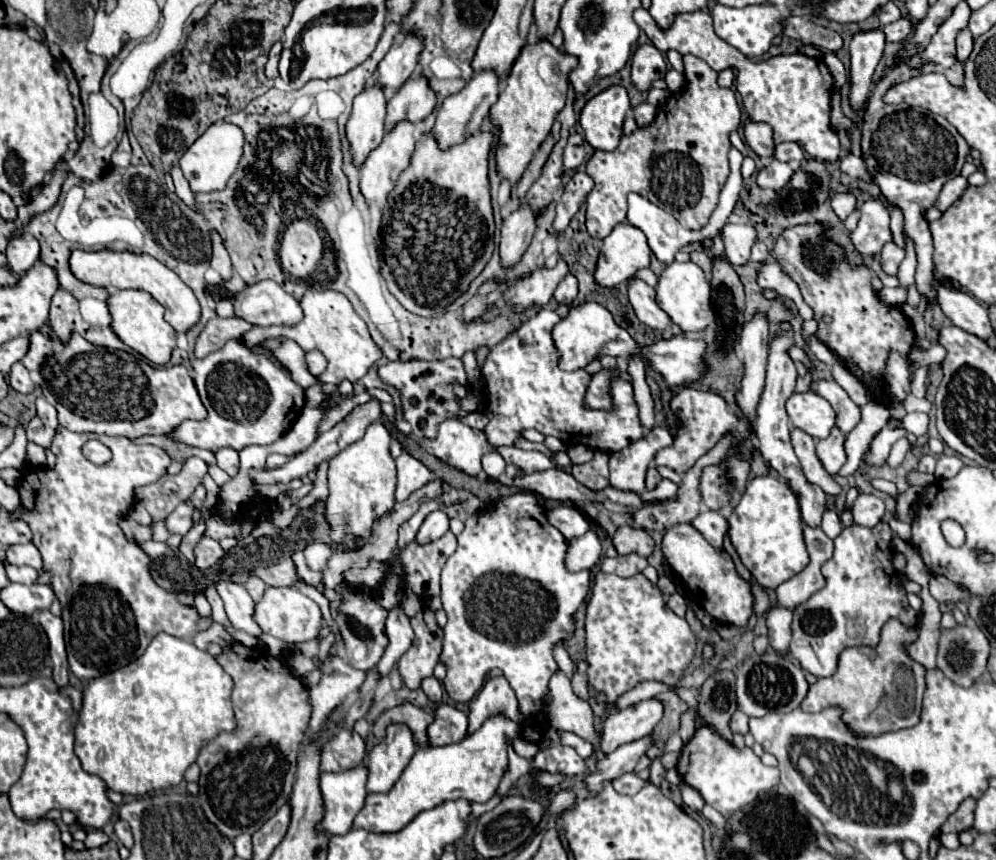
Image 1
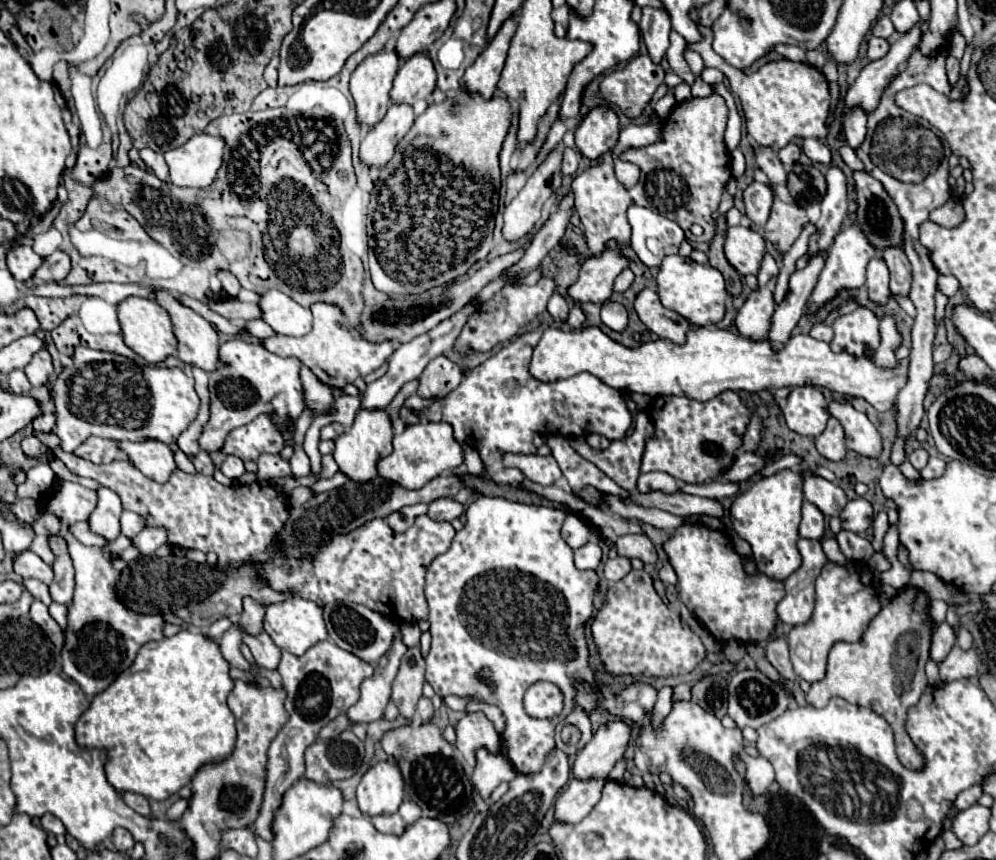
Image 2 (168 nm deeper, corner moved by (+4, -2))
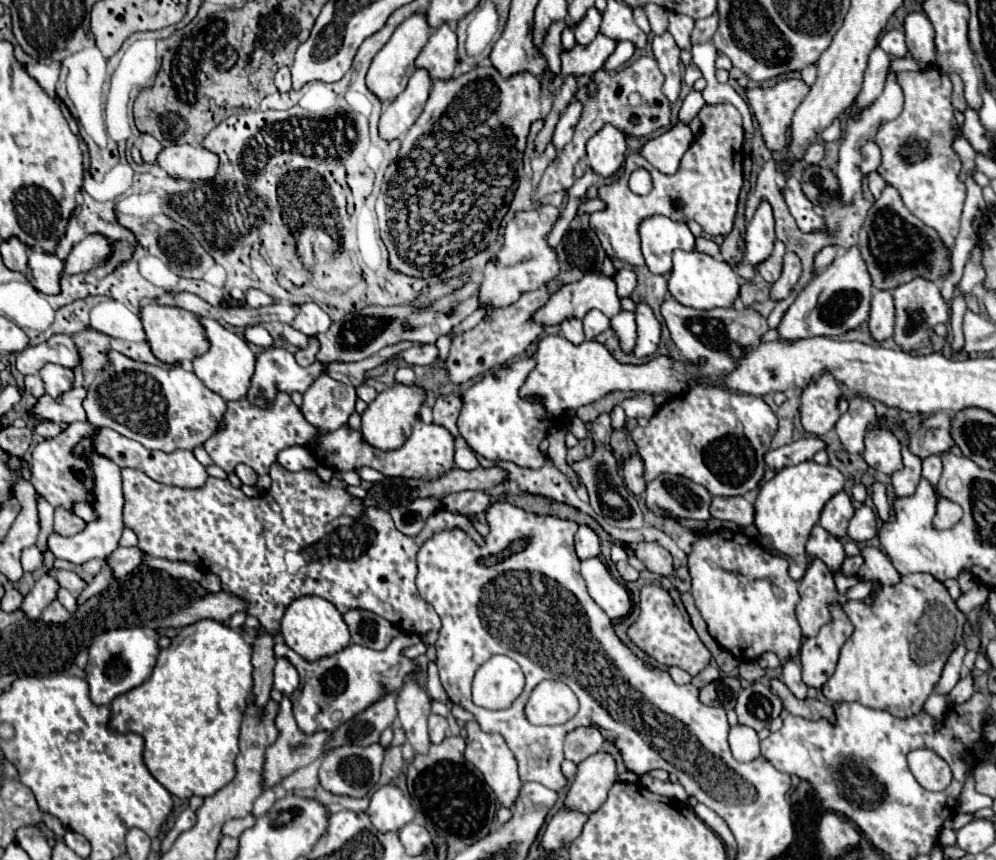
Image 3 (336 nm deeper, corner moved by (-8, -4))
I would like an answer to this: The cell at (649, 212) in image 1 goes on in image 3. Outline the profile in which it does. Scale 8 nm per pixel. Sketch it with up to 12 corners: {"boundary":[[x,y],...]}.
{"boundary":[[641,222],[641,252],[653,274],[671,272],[673,250],[695,250],[685,222]]}

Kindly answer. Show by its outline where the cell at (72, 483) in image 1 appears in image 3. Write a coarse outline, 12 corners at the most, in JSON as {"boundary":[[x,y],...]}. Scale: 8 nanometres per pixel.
{"boundary":[[153,628],[93,636],[85,680],[109,706],[149,678],[159,654]]}

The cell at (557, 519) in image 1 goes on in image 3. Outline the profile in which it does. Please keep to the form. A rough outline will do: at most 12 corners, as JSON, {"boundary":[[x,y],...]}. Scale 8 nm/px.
{"boundary":[[579,526],[575,552],[581,560],[599,556],[601,540],[589,526]]}

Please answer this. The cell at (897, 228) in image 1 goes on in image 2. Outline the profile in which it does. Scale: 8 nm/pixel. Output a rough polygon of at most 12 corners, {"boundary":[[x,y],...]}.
{"boundary":[[885,248],[891,296],[909,296],[911,266],[901,248]]}

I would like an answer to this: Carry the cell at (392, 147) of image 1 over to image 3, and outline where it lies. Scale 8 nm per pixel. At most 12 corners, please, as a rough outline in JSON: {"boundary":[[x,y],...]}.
{"boundary":[[415,70],[383,106],[379,136],[401,140],[429,98],[427,70]]}

